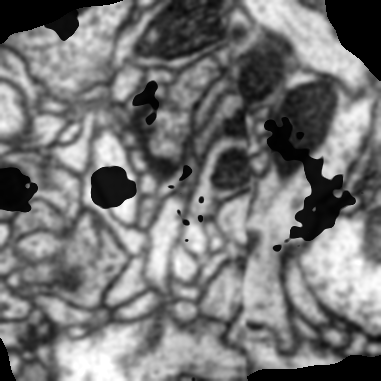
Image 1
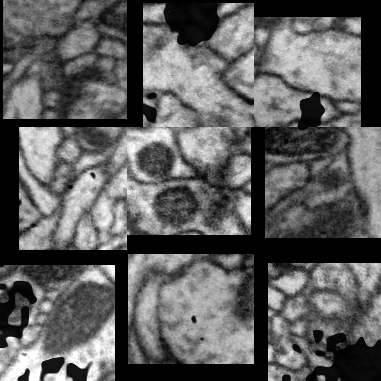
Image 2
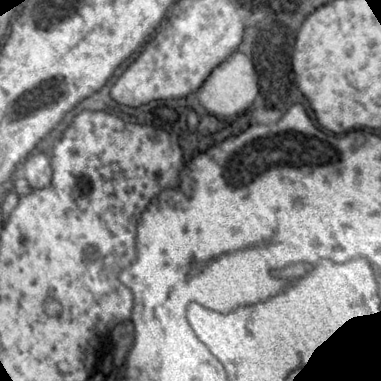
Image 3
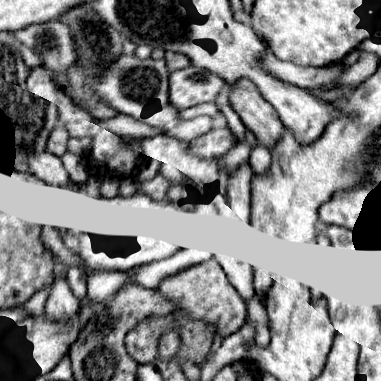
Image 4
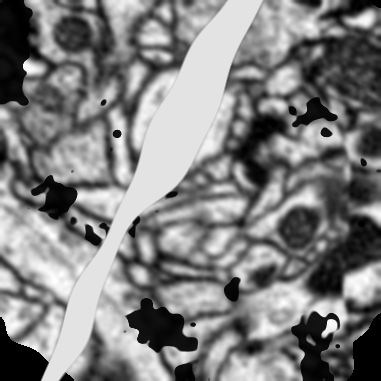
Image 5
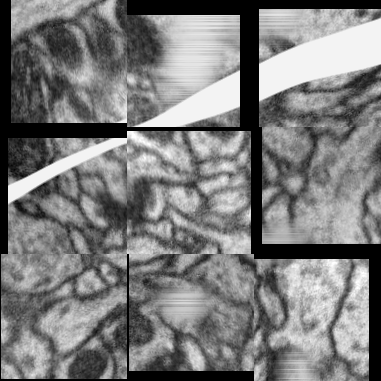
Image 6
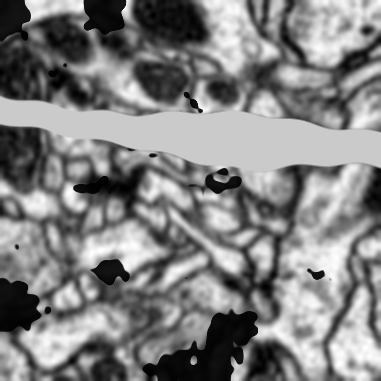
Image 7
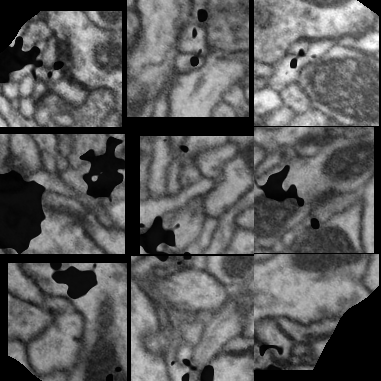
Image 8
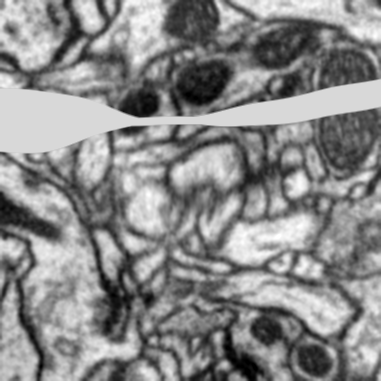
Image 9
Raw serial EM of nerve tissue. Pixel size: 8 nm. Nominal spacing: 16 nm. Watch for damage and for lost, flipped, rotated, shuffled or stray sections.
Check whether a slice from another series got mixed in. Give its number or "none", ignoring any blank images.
3

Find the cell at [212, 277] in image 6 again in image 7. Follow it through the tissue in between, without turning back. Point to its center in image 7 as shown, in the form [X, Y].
[213, 295]

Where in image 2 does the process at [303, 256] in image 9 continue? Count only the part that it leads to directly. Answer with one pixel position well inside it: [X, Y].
[241, 170]

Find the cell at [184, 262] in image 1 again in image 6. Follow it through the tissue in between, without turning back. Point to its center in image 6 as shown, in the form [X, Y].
[229, 203]

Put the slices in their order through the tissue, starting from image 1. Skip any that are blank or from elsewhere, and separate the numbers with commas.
1, 2, 4, 5, 6, 7, 8, 9

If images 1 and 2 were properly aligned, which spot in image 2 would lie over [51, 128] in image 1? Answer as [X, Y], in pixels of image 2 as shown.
[245, 171]

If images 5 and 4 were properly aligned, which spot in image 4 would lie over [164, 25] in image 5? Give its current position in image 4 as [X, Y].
[47, 296]

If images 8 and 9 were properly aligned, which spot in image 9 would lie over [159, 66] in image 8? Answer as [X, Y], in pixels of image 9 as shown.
[261, 282]

